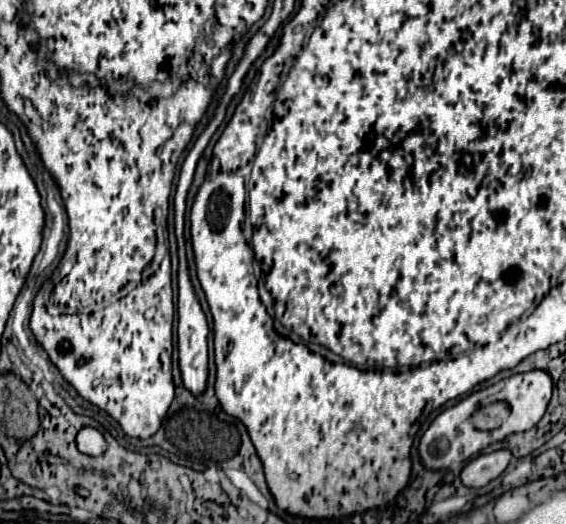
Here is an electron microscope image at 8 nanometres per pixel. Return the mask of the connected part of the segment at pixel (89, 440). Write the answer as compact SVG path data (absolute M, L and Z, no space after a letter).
M85 427L77 435L77 447L85 455L101 455L105 451L105 439L97 429Z

